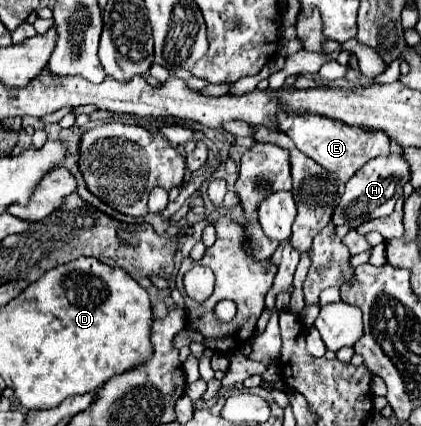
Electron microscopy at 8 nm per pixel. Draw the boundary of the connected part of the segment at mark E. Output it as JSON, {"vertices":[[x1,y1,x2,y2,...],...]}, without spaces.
{"vertices":[[279,111,277,129,289,135,301,153,317,161,321,167,333,171,343,183,349,181,355,175,355,171,363,167,367,161,379,155,389,155,389,137,383,135,383,131,367,131,363,127,351,127,343,121,323,117,323,115,313,115,313,113,291,115]]}

